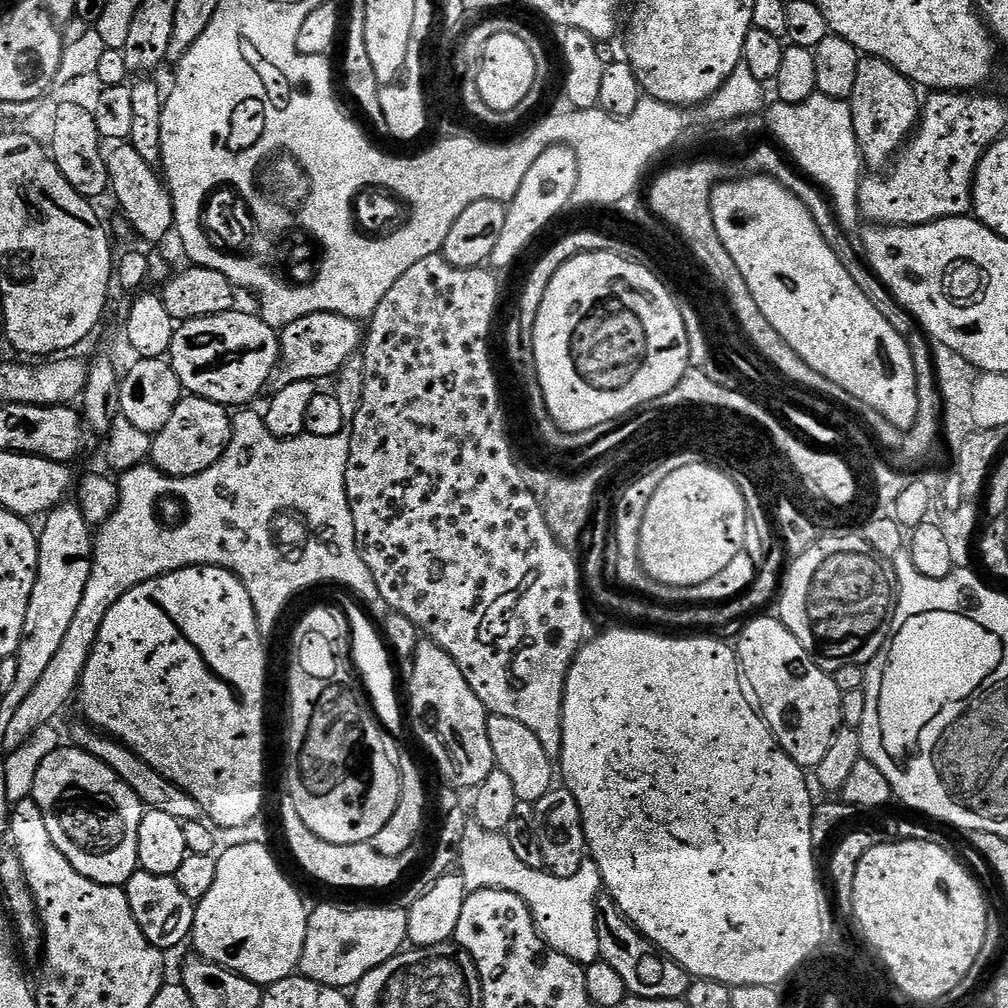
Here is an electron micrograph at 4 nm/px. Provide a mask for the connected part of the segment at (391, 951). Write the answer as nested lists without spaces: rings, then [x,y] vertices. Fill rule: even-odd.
[[[320,904],[308,914],[306,942],[302,946],[299,975],[327,988],[351,989],[370,970],[382,966],[405,947],[408,938],[408,914],[400,908],[339,908],[336,904]]]

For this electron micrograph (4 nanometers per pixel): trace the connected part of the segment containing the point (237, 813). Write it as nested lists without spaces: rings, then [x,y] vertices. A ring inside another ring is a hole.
[[[194,564],[190,568],[179,568],[176,572],[166,572],[162,576],[155,576],[153,580],[142,582],[138,586],[134,586],[134,590],[122,594],[122,598],[118,598],[118,602],[114,602],[114,606],[110,606],[106,618],[102,618],[102,626],[98,630],[98,638],[94,642],[92,653],[88,655],[86,670],[80,679],[80,687],[78,689],[80,712],[89,720],[85,721],[87,721],[93,729],[111,736],[113,740],[120,741],[120,743],[124,744],[132,752],[135,752],[136,755],[141,756],[159,776],[166,777],[170,783],[176,784],[182,790],[186,790],[186,794],[190,794],[190,798],[194,798],[194,802],[198,802],[198,806],[202,806],[205,817],[207,817],[217,829],[244,828],[264,808],[264,679],[268,676],[268,656],[264,653],[263,639],[265,640],[265,637],[260,630],[260,623],[254,610],[254,602],[250,598],[250,594],[246,590],[244,583],[236,577],[235,572],[231,572],[225,568],[219,568],[218,566],[210,566],[209,564]]]

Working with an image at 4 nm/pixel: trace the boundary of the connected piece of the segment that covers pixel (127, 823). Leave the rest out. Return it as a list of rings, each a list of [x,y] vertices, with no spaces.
[[[61,746],[54,754],[50,754],[50,758],[46,758],[44,764],[38,766],[31,799],[35,800],[36,805],[42,810],[42,818],[46,818],[46,830],[50,830],[50,838],[54,842],[54,846],[58,846],[58,850],[62,850],[62,854],[66,854],[66,862],[70,862],[70,866],[74,866],[74,870],[78,870],[78,874],[99,884],[123,886],[138,871],[138,826],[142,826],[142,818],[146,809],[138,798],[138,794],[134,794],[134,790],[130,786],[126,786],[126,782],[122,782],[122,778],[118,778],[118,774],[114,774],[114,770],[110,770],[110,766],[106,766],[101,760],[94,758],[82,748]]]

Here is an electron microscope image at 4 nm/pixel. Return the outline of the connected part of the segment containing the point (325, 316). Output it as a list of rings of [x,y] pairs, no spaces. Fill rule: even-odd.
[[[319,312],[306,314],[283,325],[280,337],[280,363],[272,375],[273,389],[290,386],[290,382],[321,382],[327,376],[335,377],[347,360],[361,351],[366,335],[361,321],[351,320],[342,314]]]

